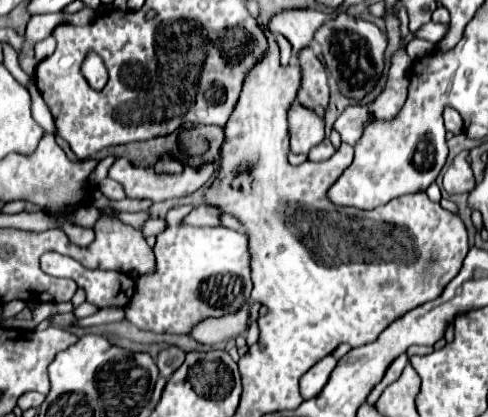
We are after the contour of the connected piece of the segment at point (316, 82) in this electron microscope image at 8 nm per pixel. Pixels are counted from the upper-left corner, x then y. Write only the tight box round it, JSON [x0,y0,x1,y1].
[297,48,329,110]

